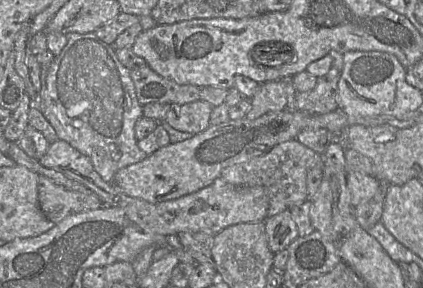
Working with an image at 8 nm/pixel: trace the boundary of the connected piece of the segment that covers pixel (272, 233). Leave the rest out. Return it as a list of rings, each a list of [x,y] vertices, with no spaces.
[[[290,210],[267,217],[264,224],[268,246],[273,253],[288,248],[298,238],[298,229]]]

